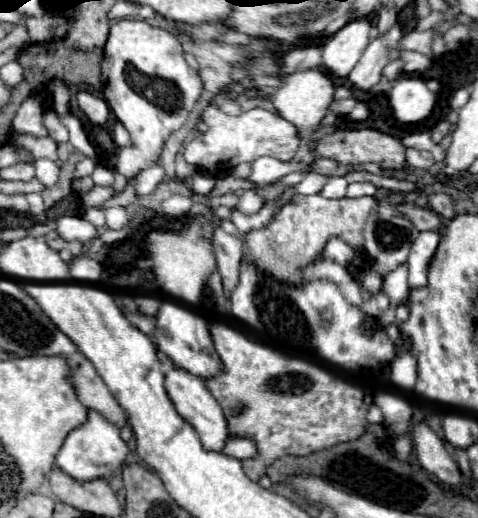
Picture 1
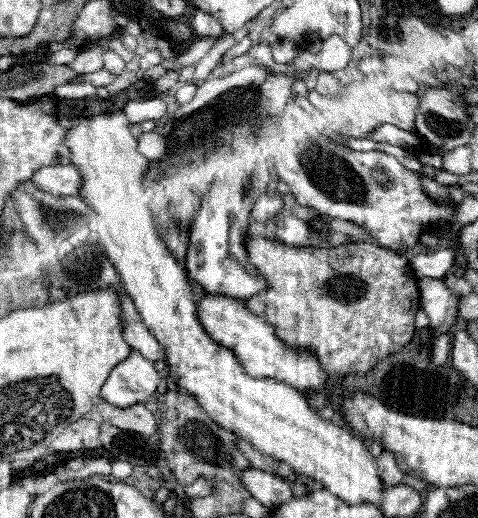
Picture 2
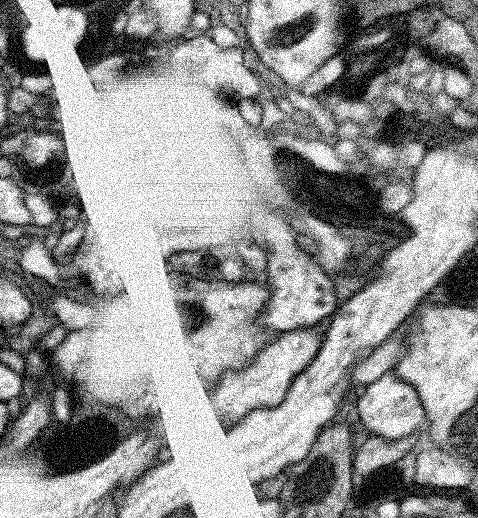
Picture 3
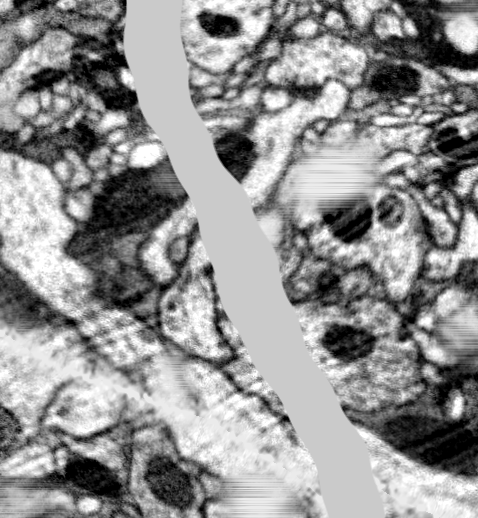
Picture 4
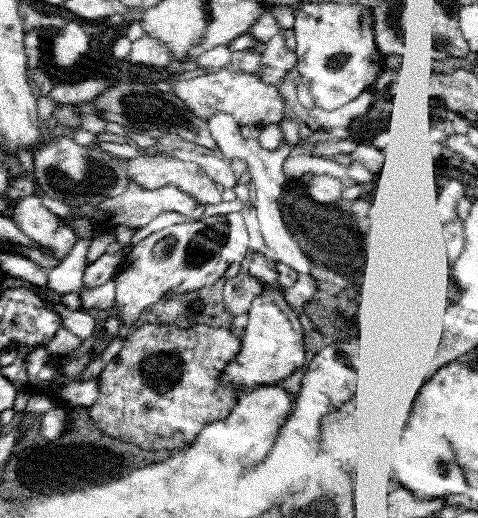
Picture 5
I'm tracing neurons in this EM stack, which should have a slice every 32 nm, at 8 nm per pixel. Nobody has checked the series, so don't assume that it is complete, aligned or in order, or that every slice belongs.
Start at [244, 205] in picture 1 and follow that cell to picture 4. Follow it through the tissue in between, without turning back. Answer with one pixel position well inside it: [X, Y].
[339, 131]

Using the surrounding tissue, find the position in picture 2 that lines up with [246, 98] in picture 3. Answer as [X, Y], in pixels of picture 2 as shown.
[289, 37]

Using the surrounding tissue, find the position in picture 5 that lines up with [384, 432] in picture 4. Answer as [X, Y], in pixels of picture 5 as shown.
[123, 470]

